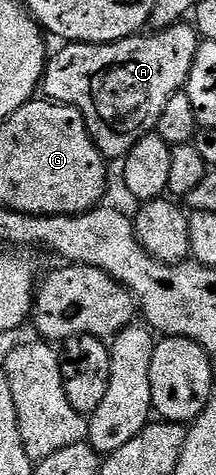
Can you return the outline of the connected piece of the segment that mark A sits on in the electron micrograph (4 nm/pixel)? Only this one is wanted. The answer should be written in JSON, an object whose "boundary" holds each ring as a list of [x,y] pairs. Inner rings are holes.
{"boundary":[[[185,21],[174,23],[153,33],[157,35],[138,33],[114,43],[66,42],[62,46],[65,48],[54,55],[52,52],[46,62],[44,98],[79,109],[89,135],[104,149],[106,160],[124,160],[126,148],[156,132],[167,101],[182,94],[188,84],[199,32],[196,26],[187,24]]]}

